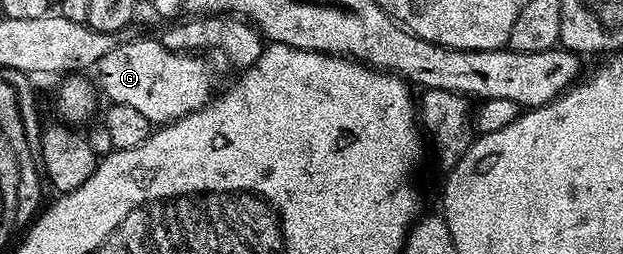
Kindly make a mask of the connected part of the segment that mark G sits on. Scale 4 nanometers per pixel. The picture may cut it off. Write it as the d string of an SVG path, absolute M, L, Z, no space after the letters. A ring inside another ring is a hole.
M127 38L120 45L116 45L116 49L111 49L110 52L104 53L104 57L100 57L96 68L96 86L105 98L107 95L110 103L128 105L139 113L144 113L151 125L165 125L205 107L215 94L214 71L206 59L209 58L198 53L183 53L181 50L165 47L157 38Z

